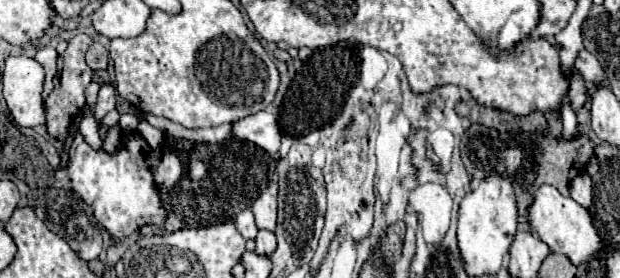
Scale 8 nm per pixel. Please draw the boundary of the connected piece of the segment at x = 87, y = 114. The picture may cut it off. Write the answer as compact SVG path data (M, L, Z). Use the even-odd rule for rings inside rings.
M85 106L83 108L83 116L81 116L81 122L79 122L79 128L77 130L85 138L87 144L91 144L97 150L101 148L101 140L99 140L99 120L95 118L91 106Z

